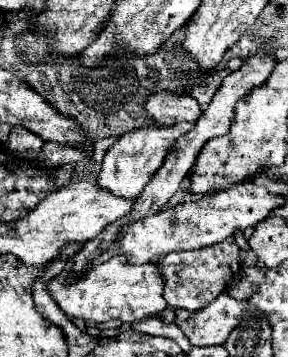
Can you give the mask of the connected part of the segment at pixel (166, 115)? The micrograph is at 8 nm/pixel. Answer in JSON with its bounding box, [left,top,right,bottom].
[145,91,203,125]

